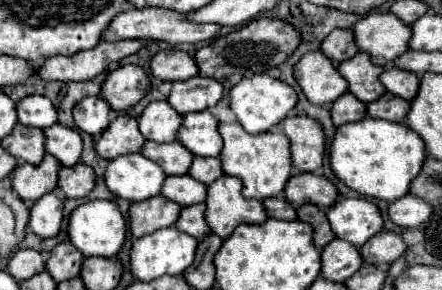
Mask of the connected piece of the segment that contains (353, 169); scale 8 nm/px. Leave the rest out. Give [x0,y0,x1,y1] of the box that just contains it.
[330,118,426,202]

